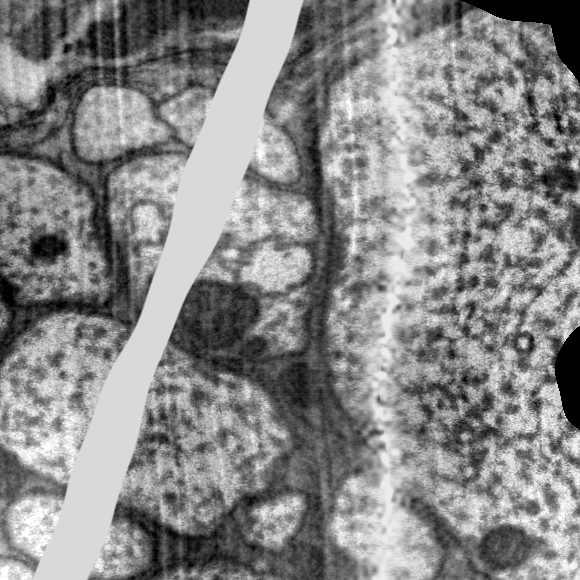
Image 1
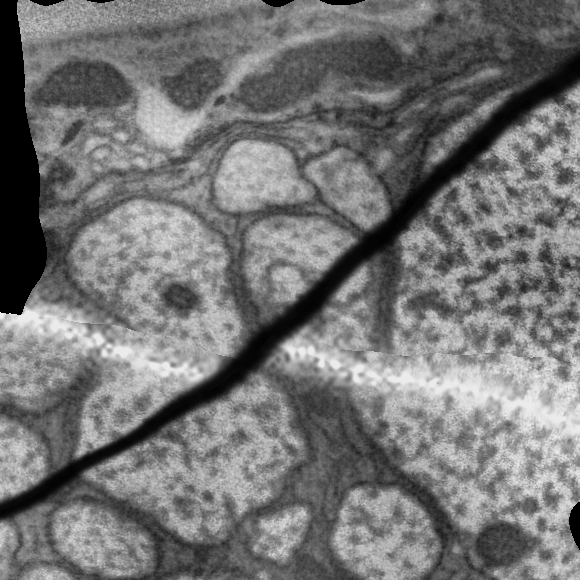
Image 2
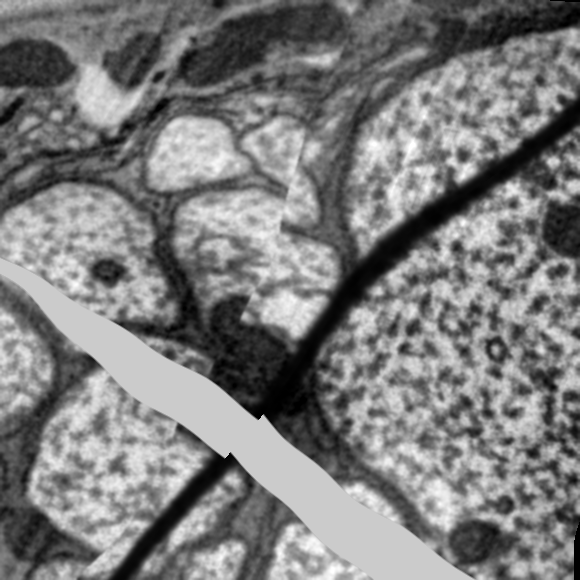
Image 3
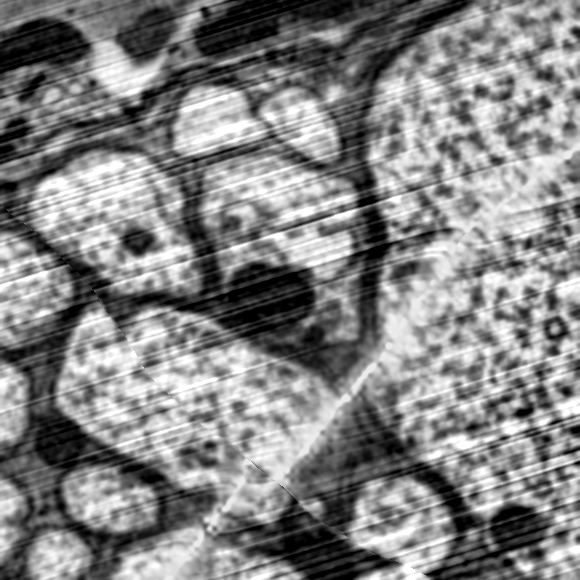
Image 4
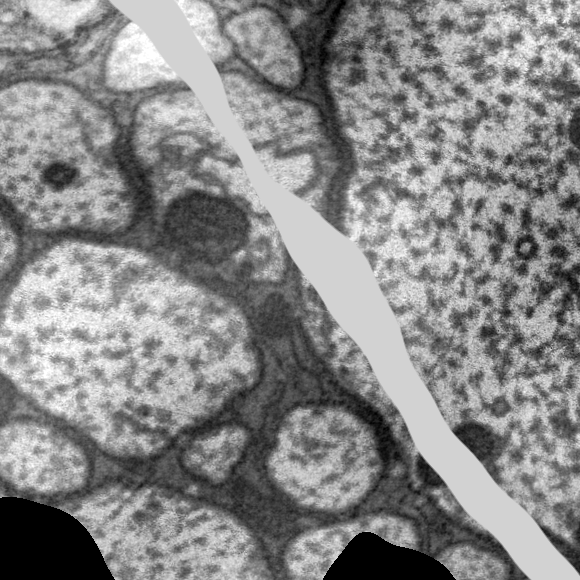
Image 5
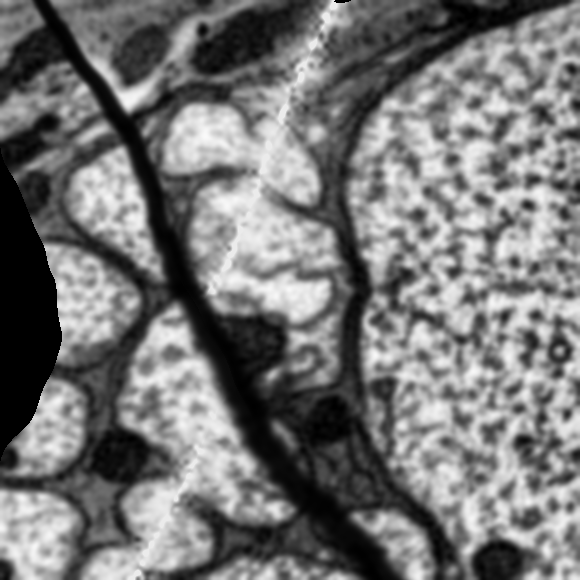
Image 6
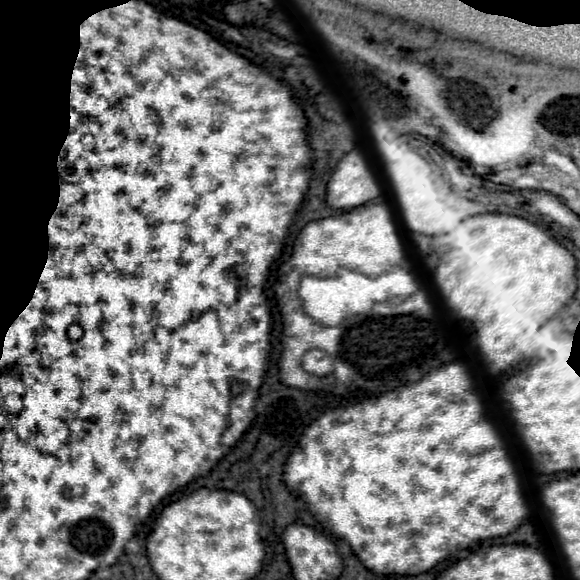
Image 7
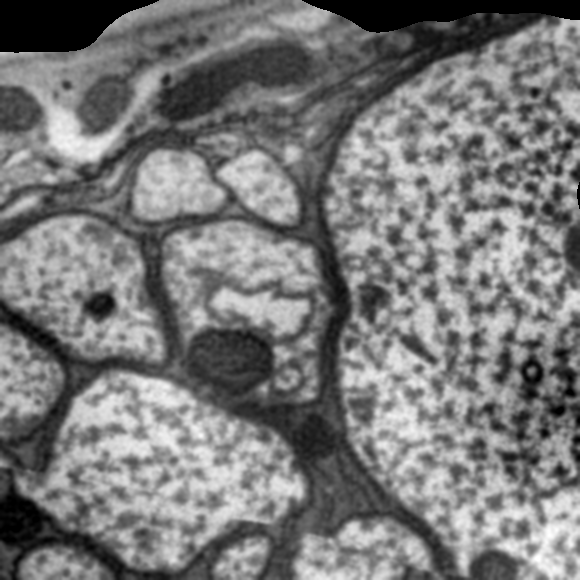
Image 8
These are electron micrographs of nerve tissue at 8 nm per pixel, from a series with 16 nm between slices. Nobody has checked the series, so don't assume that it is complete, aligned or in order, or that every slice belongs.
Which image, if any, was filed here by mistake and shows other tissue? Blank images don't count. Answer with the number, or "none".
none

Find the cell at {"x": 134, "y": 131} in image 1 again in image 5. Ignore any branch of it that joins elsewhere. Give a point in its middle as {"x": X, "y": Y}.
{"x": 149, "y": 53}

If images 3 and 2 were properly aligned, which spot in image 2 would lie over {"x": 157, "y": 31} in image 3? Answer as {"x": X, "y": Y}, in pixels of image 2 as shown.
{"x": 217, "y": 57}

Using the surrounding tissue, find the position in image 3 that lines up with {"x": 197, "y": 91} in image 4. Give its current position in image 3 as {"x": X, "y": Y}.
{"x": 178, "y": 123}

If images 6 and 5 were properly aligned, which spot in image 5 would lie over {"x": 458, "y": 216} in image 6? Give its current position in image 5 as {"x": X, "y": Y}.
{"x": 438, "y": 104}

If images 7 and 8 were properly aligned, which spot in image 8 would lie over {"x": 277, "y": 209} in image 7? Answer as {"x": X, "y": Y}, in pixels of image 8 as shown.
{"x": 344, "y": 232}

